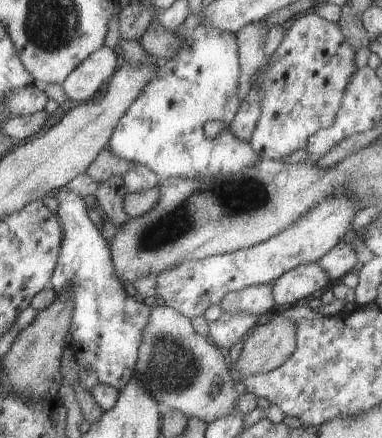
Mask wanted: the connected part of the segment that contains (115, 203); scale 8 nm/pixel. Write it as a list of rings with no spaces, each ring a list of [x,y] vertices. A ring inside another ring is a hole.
[[[112,175],[108,180],[100,181],[93,194],[95,202],[104,210],[104,214],[115,228],[130,220],[124,210],[124,197],[127,192],[121,175]]]

